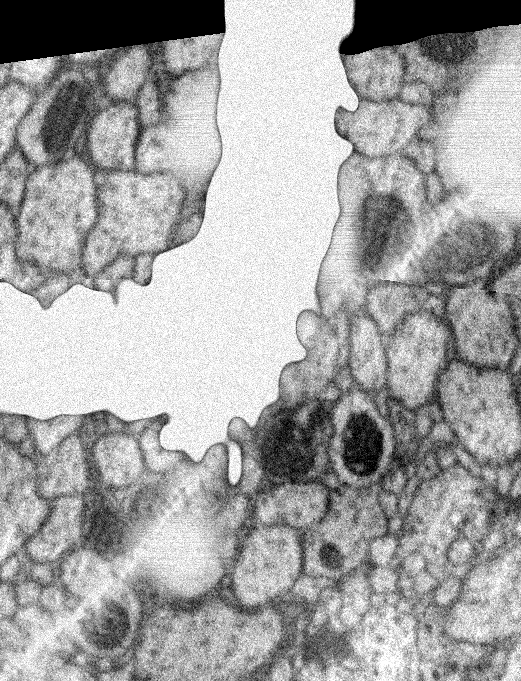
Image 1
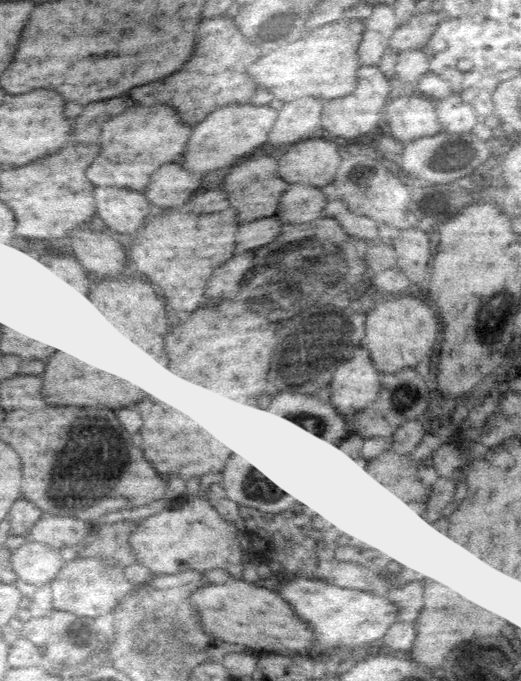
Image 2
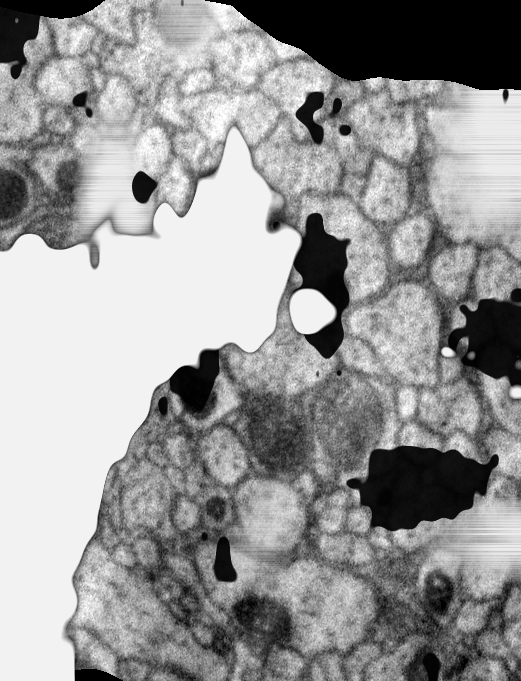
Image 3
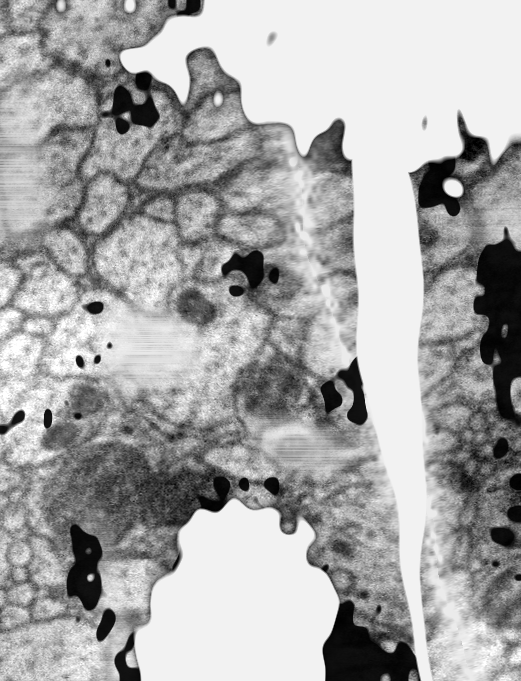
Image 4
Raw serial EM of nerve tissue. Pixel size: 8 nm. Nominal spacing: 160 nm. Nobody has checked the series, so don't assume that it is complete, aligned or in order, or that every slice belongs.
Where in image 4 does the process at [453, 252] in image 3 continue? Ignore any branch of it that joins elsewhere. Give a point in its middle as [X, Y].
[104, 203]

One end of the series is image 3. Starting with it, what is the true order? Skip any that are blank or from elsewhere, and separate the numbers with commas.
3, 2, 1, 4

